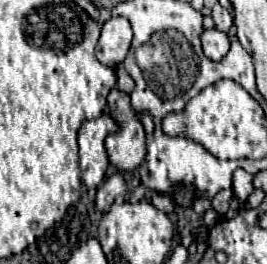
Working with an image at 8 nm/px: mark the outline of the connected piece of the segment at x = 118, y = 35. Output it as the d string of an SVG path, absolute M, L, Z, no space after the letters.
M111 17L109 21L105 21L105 25L101 29L95 57L103 65L115 69L125 59L131 39L133 39L133 33L131 33L129 21L125 17Z

